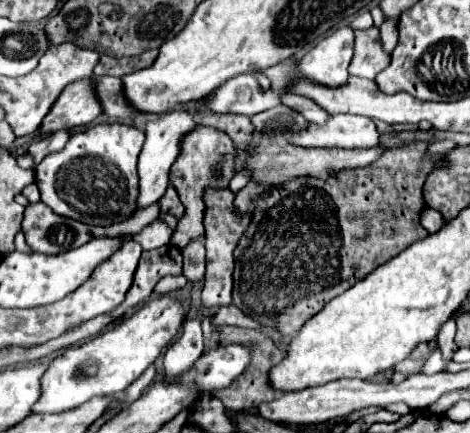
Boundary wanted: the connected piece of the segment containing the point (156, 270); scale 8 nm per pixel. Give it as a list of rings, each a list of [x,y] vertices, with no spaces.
[[[161,246],[157,250],[149,250],[141,254],[139,266],[135,270],[135,280],[133,286],[125,298],[125,302],[121,306],[117,306],[113,312],[109,312],[111,322],[119,320],[121,316],[125,316],[127,312],[135,310],[137,306],[141,306],[143,302],[147,302],[151,298],[151,292],[155,288],[155,284],[163,278],[163,276],[179,276],[183,272],[183,258],[177,252],[175,246]]]

